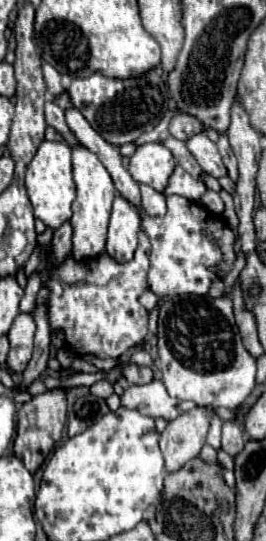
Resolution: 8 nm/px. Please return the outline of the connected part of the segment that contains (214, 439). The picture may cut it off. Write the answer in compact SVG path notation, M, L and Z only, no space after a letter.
M214 416L214 422L210 422L210 432L208 432L208 444L216 450L222 450L222 444L220 444L220 426L222 426L222 420Z

